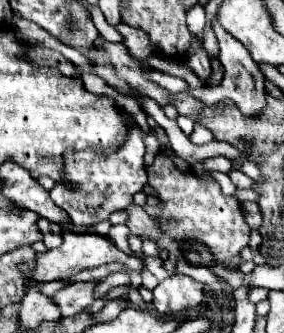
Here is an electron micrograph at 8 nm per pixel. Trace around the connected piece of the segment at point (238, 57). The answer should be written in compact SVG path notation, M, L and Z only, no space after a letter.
M217 18L213 20L213 30L217 34L217 40L219 40L219 48L221 48L221 54L219 54L219 62L223 64L225 68L225 76L221 80L219 86L215 86L215 92L217 92L217 102L223 100L223 98L229 98L235 102L235 106L241 110L243 116L247 118L255 118L259 116L265 106L267 106L267 100L265 100L265 88L263 88L263 82L265 82L265 74L261 72L261 68L257 66L257 62L253 62L253 58L249 56L249 52L245 50L245 46L233 38L231 34L227 34L221 24L217 22Z

